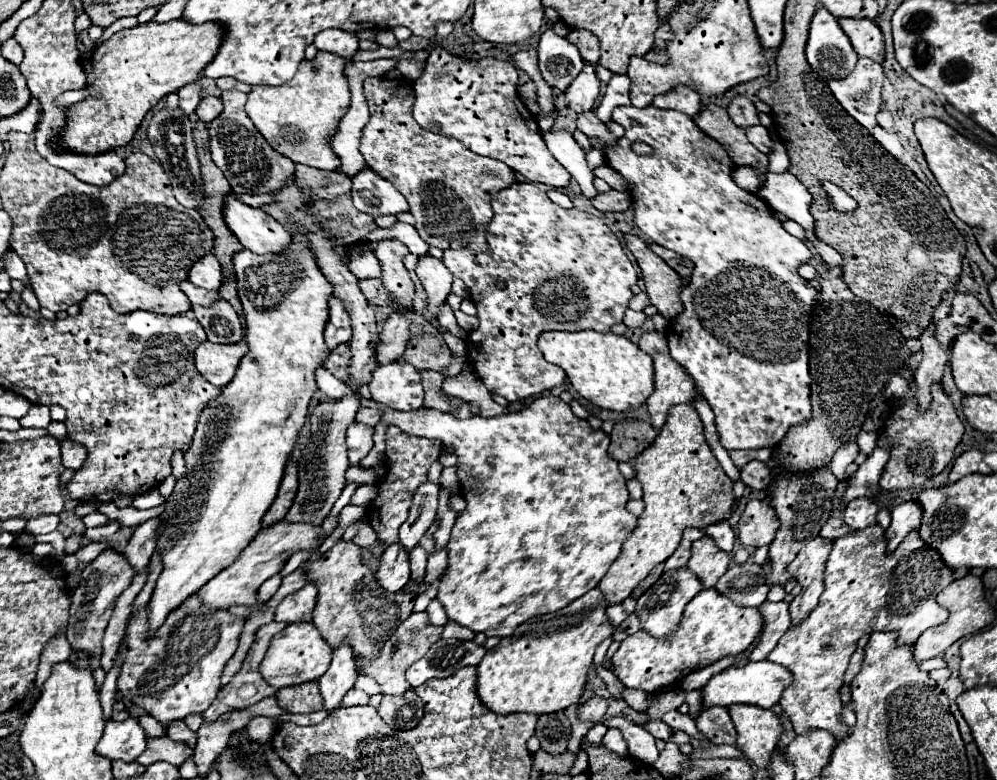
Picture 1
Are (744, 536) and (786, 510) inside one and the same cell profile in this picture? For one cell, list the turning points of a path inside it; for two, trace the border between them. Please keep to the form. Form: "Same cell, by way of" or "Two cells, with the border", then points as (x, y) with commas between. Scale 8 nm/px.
Two cells, with the border (768, 498), (770, 500), (771, 507), (775, 510), (775, 513), (777, 514), (780, 523), (780, 527), (779, 529), (777, 529), (773, 542), (768, 546)

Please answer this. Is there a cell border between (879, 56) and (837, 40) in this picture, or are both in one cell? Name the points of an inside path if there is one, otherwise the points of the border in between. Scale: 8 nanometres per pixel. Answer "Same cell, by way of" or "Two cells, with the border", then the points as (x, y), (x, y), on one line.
Two cells, with the border (838, 18), (839, 25), (842, 25), (843, 31), (851, 40), (851, 45), (853, 45), (855, 51), (857, 52), (857, 55), (859, 55), (860, 58)

